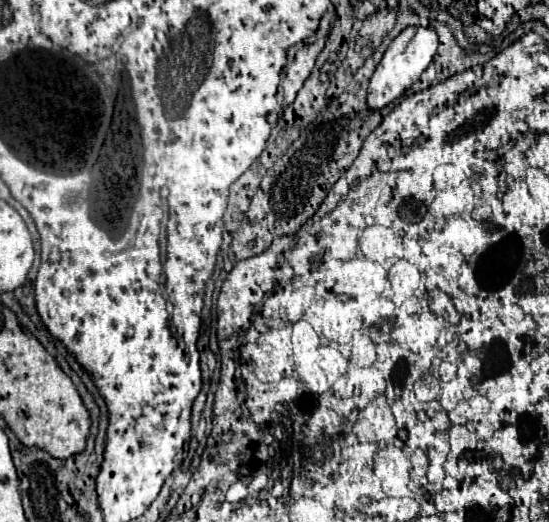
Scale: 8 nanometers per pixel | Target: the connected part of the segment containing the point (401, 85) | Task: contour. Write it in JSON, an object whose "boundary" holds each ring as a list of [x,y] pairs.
{"boundary":[[[407,27],[405,31],[401,31],[401,35],[391,41],[389,49],[385,51],[381,63],[377,65],[377,69],[371,77],[369,93],[367,93],[369,109],[379,111],[379,109],[387,107],[389,103],[393,103],[397,97],[401,97],[421,77],[421,73],[429,67],[435,51],[437,51],[437,45],[439,45],[437,35],[429,27]]]}

